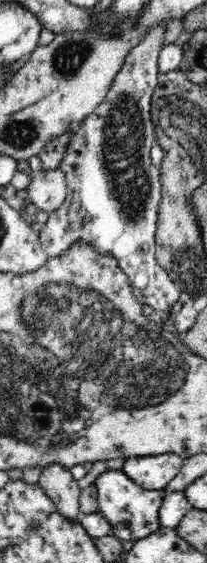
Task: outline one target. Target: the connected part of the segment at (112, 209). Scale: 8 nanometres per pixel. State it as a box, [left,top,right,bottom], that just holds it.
[38,25,181,314]

